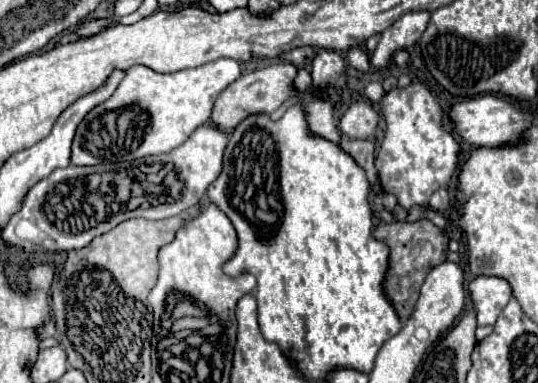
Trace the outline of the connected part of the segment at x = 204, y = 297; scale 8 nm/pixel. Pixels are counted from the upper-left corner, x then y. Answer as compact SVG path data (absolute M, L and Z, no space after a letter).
M210 203L206 209L202 209L202 213L196 219L186 223L176 233L176 239L172 243L160 249L158 253L160 273L158 273L158 283L152 289L152 301L150 301L152 307L164 309L166 297L170 293L192 297L194 301L200 301L220 317L220 321L224 323L222 339L226 341L226 345L230 343L230 339L236 341L236 317L234 317L236 303L244 295L256 289L256 279L252 275L242 275L240 279L224 275L222 265L234 257L236 249L238 249L238 237L232 221L214 203Z

